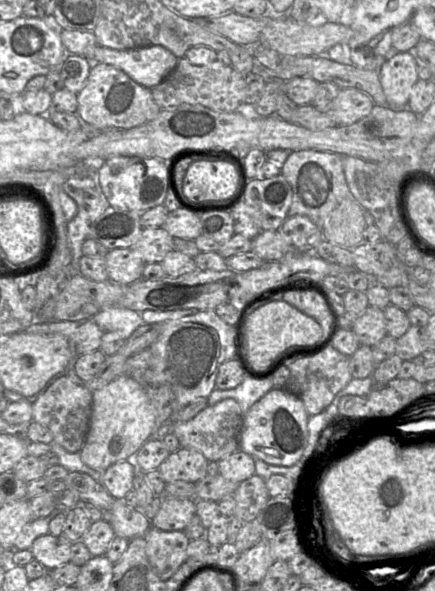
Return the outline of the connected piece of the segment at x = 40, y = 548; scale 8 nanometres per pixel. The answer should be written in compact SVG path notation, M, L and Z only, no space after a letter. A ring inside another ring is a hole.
M46 534L34 540L30 551L33 558L47 570L52 570L70 562L70 549L73 542L63 536Z

